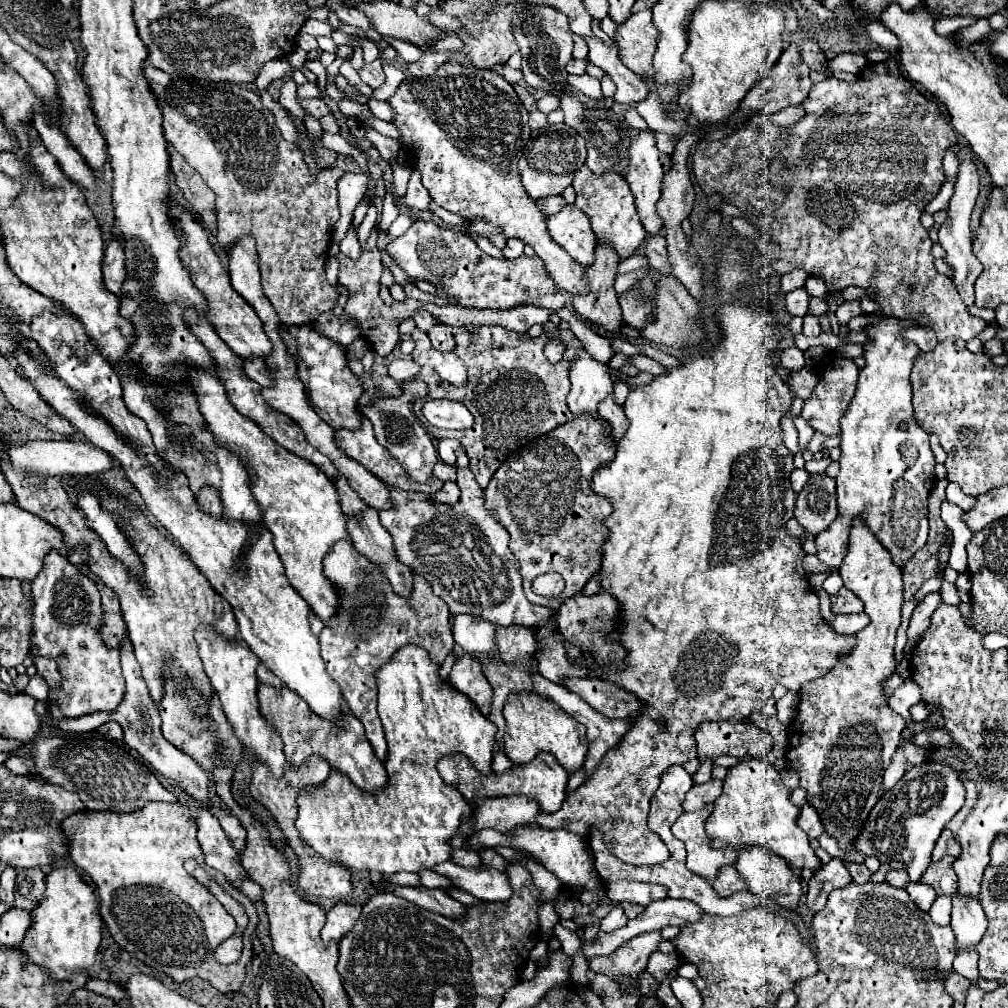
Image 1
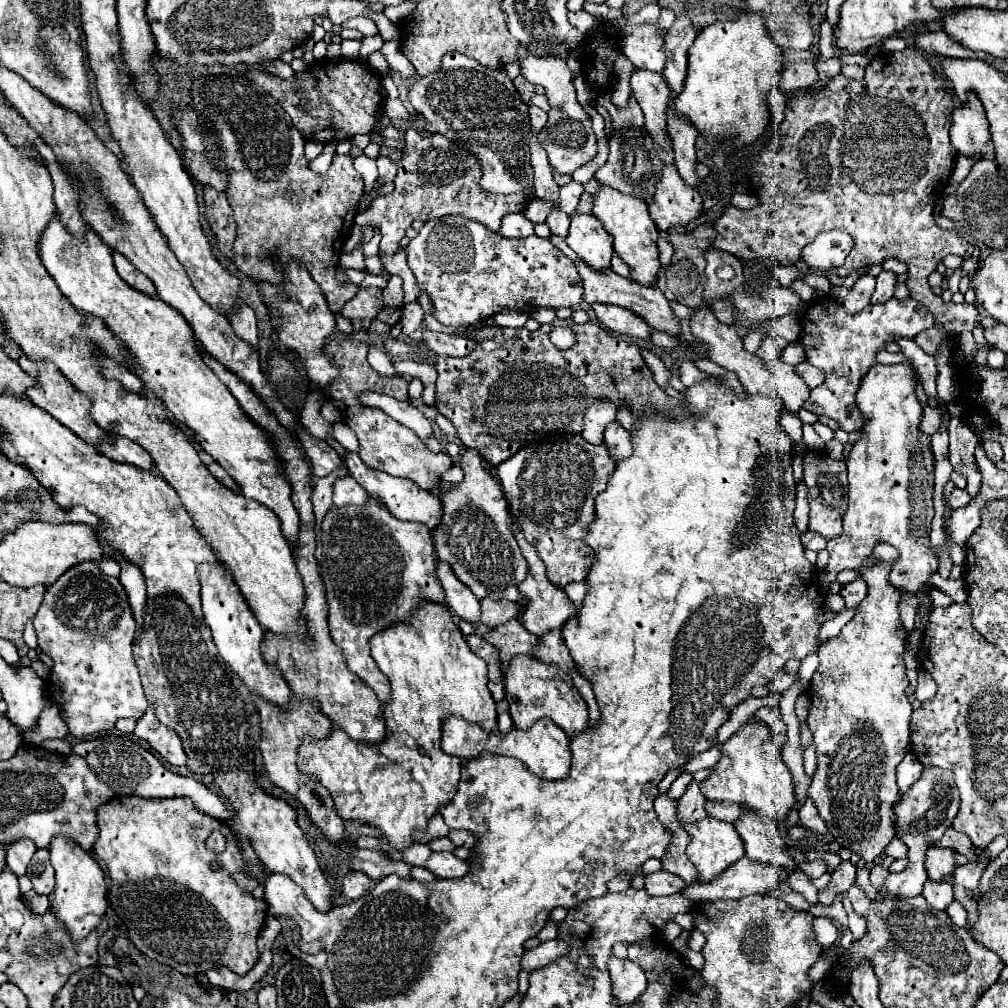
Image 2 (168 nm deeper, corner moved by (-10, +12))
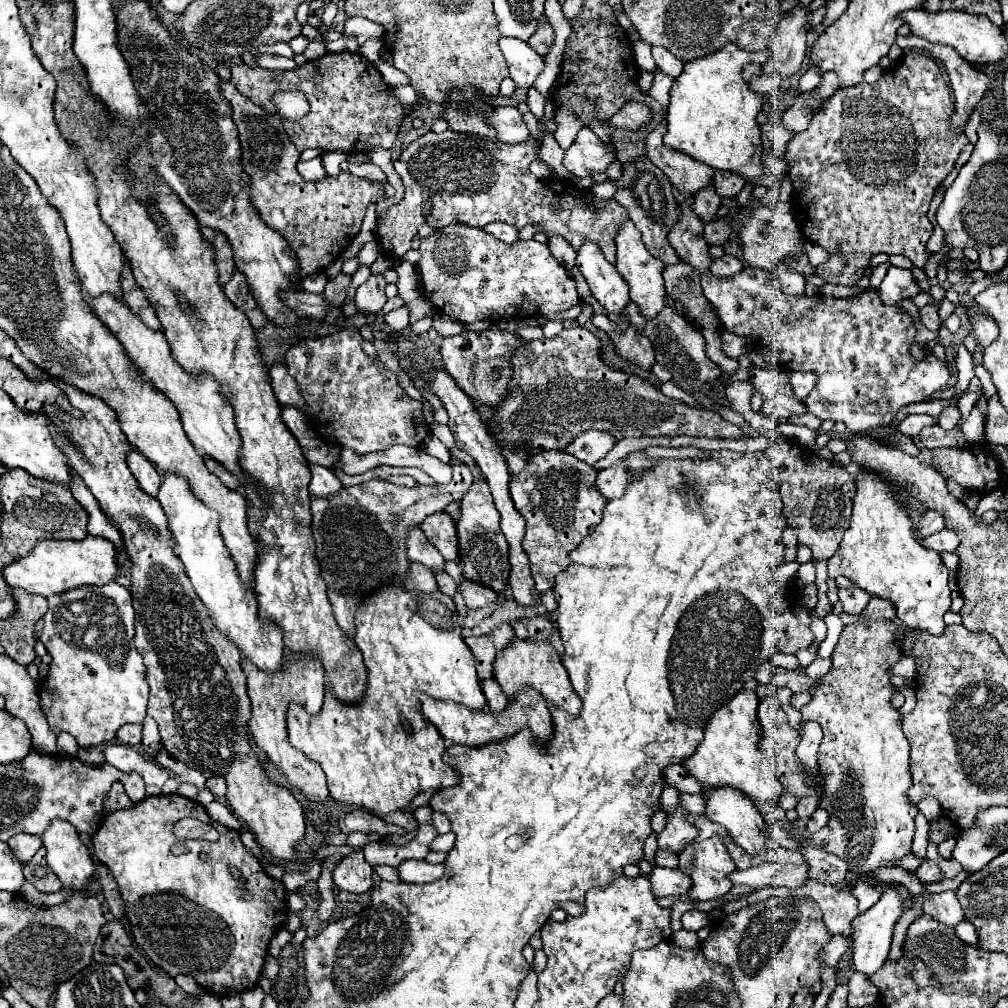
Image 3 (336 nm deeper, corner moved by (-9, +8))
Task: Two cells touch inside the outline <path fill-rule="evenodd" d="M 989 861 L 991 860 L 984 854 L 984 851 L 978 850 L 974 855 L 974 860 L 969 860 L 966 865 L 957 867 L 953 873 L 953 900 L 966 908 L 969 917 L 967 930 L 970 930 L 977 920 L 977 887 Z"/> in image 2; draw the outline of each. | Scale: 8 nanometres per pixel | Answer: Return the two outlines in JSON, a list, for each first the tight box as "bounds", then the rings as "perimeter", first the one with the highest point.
[{"bounds":[953,850,991,898],"perimeter":[[[978,850],[976,855],[974,855],[974,860],[969,860],[966,865],[959,866],[954,871],[953,884],[965,887],[977,898],[977,887],[979,886],[980,877],[986,866],[988,866],[989,861],[991,860],[984,854],[984,851]]]},{"bounds":[953,884,978,930],"perimeter":[[[953,884],[953,900],[958,901],[958,903],[966,908],[969,917],[966,929],[970,930],[972,924],[977,920],[978,902],[976,898],[969,892],[969,890],[966,890],[965,887]]]}]

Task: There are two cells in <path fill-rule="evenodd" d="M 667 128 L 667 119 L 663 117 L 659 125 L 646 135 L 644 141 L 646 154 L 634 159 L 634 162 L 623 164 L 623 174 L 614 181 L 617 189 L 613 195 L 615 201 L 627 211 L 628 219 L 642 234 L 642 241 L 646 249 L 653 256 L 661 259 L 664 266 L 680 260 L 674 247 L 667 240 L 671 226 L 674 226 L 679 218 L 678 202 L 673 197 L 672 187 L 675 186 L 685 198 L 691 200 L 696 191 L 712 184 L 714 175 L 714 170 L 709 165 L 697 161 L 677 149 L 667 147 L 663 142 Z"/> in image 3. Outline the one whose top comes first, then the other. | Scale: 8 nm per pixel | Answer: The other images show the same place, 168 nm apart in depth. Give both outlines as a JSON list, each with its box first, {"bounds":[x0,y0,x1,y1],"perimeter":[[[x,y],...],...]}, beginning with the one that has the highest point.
[{"bounds":[644,117,714,200],"perimeter":[[[663,117],[659,125],[646,135],[644,141],[646,155],[663,171],[672,186],[680,190],[685,198],[691,200],[696,191],[712,184],[714,170],[709,165],[689,157],[686,153],[667,147],[663,142],[667,128],[667,119]]]},{"bounds":[613,154,680,266],"perimeter":[[[646,154],[634,159],[634,162],[623,164],[622,171],[621,177],[614,181],[617,189],[613,198],[627,211],[628,219],[635,224],[635,228],[642,234],[642,241],[646,249],[653,256],[661,259],[664,266],[677,263],[680,258],[667,240],[671,226],[674,226],[679,218],[678,202],[673,197],[672,183]]]}]

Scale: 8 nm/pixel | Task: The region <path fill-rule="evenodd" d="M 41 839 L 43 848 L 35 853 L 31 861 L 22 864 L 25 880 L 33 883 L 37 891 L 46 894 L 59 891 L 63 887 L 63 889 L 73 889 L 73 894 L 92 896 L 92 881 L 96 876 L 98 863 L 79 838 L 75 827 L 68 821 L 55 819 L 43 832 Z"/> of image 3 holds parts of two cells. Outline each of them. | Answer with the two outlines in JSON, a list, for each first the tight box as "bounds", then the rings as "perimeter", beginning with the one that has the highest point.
[{"bounds":[41,819,98,896],"perimeter":[[[55,819],[43,832],[41,839],[46,850],[47,864],[59,877],[63,889],[73,889],[73,894],[79,893],[81,896],[92,896],[92,881],[96,876],[98,863],[89,853],[85,843],[79,838],[75,827],[68,821]]]},{"bounds":[22,847,62,894],"perimeter":[[[44,847],[35,853],[31,861],[22,864],[22,866],[25,880],[33,883],[37,891],[48,894],[62,889],[59,877],[47,864]]]}]

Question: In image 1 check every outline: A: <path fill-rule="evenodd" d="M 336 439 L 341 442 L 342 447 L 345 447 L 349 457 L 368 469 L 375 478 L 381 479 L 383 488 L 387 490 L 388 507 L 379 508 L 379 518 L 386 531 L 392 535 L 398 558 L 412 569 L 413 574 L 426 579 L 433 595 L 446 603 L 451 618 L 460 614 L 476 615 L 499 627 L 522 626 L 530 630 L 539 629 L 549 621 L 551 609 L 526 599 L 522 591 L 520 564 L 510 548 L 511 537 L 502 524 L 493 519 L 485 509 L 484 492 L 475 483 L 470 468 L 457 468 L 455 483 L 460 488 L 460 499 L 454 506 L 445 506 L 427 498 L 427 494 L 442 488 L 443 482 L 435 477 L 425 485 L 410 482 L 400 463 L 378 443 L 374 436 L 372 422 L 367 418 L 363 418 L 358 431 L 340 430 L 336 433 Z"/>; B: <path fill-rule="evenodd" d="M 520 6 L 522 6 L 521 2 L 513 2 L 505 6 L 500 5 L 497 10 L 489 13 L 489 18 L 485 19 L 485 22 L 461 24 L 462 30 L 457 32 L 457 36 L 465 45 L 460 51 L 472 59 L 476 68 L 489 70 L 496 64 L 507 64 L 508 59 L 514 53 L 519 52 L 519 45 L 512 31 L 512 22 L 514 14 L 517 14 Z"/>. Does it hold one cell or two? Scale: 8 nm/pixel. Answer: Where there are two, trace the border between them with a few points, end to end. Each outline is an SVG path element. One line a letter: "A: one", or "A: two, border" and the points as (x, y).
A: two, border (382, 482), (390, 482), (406, 490), (416, 490), (426, 494)
B: one

